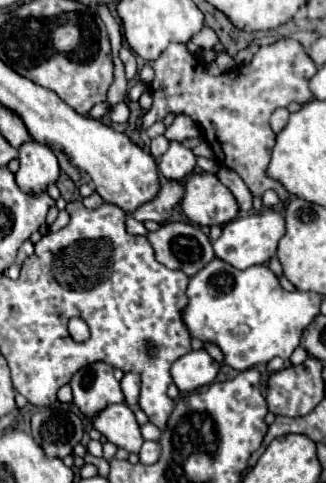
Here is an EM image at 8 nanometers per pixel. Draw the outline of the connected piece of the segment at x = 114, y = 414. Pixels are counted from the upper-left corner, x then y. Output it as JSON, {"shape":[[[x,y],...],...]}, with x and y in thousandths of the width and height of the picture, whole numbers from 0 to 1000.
{"shape":[[[380,832],[325,841],[313,853],[301,853],[301,861],[282,865],[282,878],[362,928],[380,928],[393,936],[429,936],[429,923],[442,915],[429,882],[405,849]]]}

